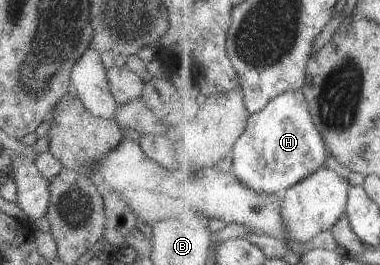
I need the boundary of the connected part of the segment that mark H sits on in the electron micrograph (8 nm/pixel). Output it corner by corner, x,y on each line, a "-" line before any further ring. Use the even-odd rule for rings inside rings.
300,90
285,91
271,99
263,110
251,114
246,131
238,138
231,155
233,159
233,167
230,167
232,173
241,179
245,186
263,194
282,194
288,188
314,174
322,166
335,165
331,152
327,148
327,141
323,138
322,132
312,117
307,97

